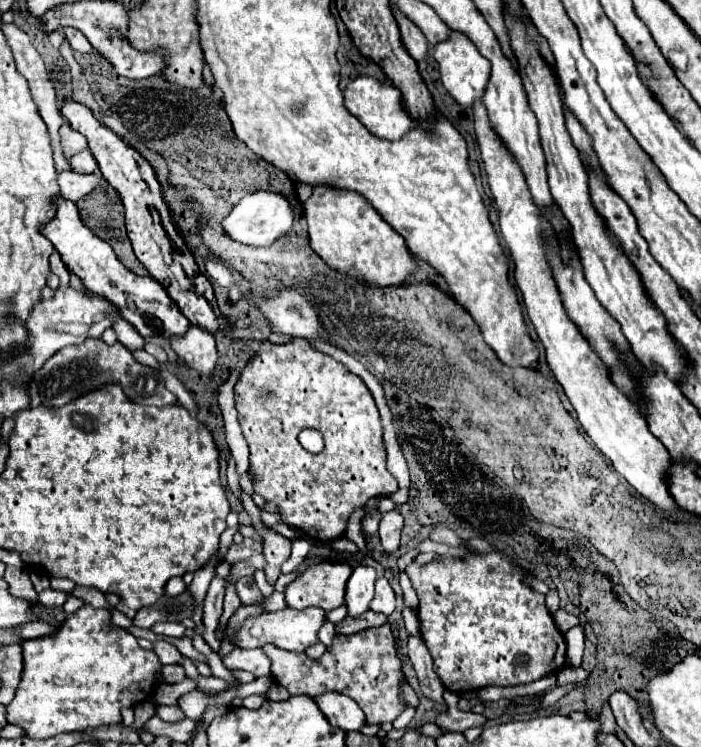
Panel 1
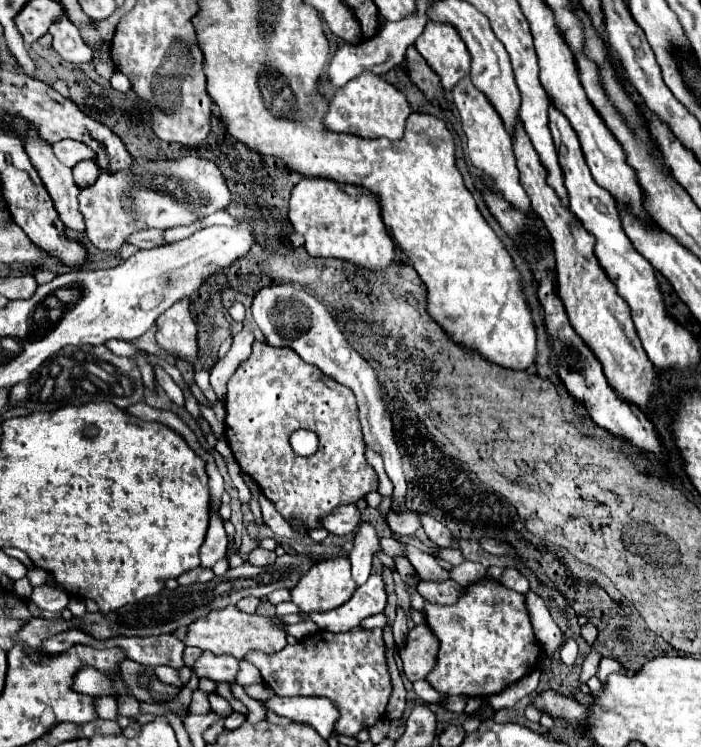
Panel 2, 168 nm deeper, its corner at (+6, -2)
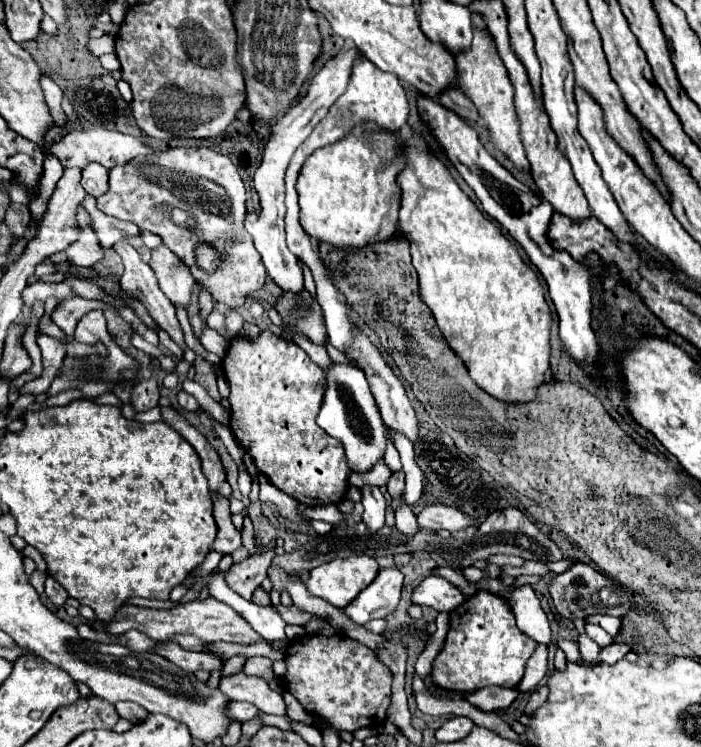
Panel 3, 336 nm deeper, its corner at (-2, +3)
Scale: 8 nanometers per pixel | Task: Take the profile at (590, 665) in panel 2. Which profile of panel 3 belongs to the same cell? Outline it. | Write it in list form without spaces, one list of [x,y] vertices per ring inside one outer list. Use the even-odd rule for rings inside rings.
[[[613,642],[611,646],[605,646],[601,648],[601,654],[599,654],[599,660],[601,662],[617,662],[619,658],[623,658],[627,652],[631,650],[629,644],[619,644],[619,642]]]

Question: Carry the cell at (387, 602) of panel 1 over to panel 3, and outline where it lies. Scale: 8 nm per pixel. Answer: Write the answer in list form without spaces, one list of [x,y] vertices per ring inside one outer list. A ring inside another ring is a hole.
[[[385,568],[379,572],[377,580],[373,580],[373,584],[369,584],[369,588],[365,588],[349,608],[345,608],[345,612],[357,624],[367,624],[373,618],[385,618],[399,604],[401,588],[403,574],[397,568]]]

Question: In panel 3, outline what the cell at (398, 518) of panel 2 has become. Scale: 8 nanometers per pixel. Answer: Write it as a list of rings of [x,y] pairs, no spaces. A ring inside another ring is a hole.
[[[433,504],[433,506],[423,508],[423,512],[417,516],[417,522],[419,522],[419,528],[433,530],[433,532],[437,532],[437,530],[457,532],[457,530],[465,530],[465,528],[477,524],[477,520],[463,514],[461,510],[443,506],[443,504]]]

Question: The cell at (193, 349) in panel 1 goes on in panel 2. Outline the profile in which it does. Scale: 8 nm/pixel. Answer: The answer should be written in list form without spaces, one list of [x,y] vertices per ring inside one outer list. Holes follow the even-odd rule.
[[[177,301],[157,319],[157,343],[187,363],[197,361],[197,325],[191,317],[189,301]]]

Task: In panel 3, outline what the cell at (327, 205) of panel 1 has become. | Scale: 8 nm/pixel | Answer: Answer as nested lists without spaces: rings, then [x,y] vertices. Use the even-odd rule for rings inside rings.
[[[361,124],[361,128],[353,128],[349,134],[349,138],[317,150],[305,160],[297,178],[301,226],[315,240],[329,242],[333,246],[365,246],[371,242],[385,242],[397,230],[397,212],[401,204],[397,176],[405,168],[401,142],[395,132],[385,132],[377,128],[377,124]]]

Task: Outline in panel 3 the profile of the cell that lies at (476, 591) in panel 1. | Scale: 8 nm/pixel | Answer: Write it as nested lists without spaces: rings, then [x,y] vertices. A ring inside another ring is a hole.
[[[479,590],[451,612],[449,634],[445,648],[433,662],[433,684],[459,694],[469,694],[485,686],[515,688],[523,678],[527,660],[537,648],[537,642],[525,636],[511,612],[511,606],[497,594]]]

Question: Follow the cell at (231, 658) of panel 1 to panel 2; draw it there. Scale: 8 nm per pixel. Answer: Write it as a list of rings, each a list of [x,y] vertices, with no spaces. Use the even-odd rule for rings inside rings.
[[[203,651],[203,655],[197,659],[193,669],[199,677],[207,677],[213,681],[227,681],[233,683],[239,673],[241,661],[229,655],[213,655],[209,651]]]

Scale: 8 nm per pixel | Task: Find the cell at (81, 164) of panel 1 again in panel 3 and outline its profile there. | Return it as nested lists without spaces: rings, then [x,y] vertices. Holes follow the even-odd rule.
[[[87,164],[83,168],[83,180],[81,180],[81,186],[85,188],[87,194],[91,196],[101,196],[107,192],[107,174],[109,170],[103,168],[101,164]]]

